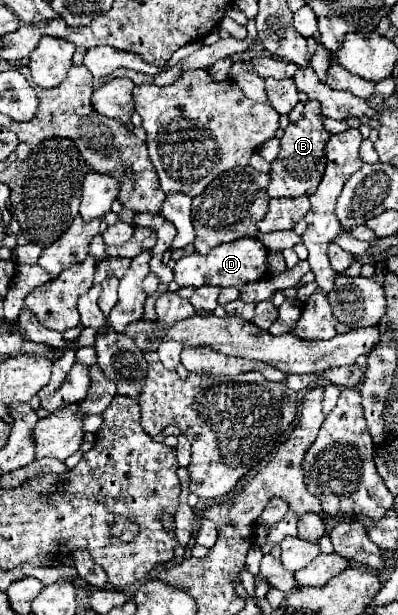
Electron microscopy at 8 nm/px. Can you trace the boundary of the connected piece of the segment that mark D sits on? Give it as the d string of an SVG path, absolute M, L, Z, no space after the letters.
M240 238L228 244L212 248L208 254L190 254L176 260L174 280L178 286L244 286L244 283L255 282L268 276L266 268L266 246L258 238Z

